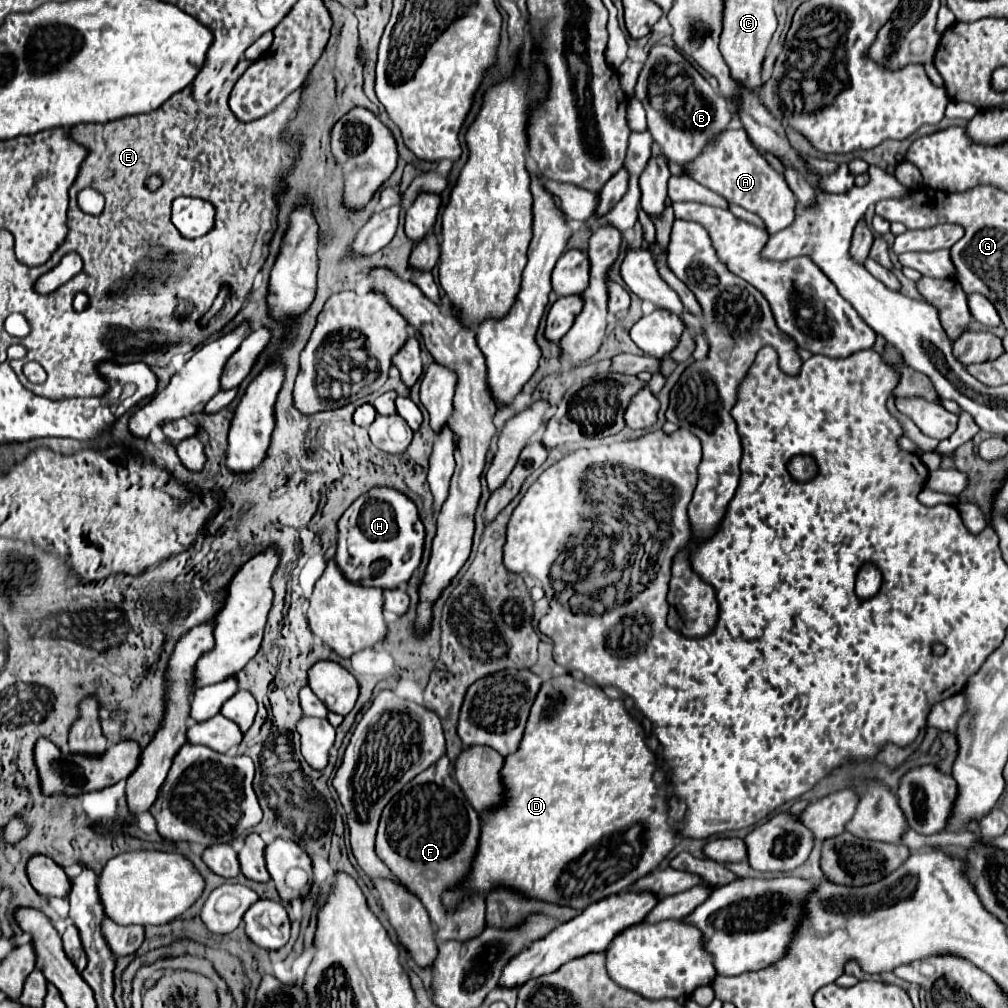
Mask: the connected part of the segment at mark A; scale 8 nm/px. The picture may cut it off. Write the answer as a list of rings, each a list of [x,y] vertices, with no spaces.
[[[734,117],[730,121],[730,127],[716,139],[716,143],[706,147],[698,159],[686,165],[686,169],[690,177],[694,177],[700,185],[712,189],[714,193],[722,195],[728,203],[740,205],[746,211],[762,217],[769,234],[786,229],[796,219],[797,199],[784,181],[784,177],[778,175],[766,163],[766,159],[752,147],[738,117]]]

